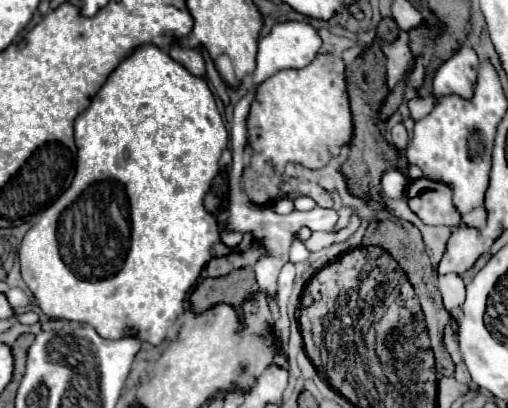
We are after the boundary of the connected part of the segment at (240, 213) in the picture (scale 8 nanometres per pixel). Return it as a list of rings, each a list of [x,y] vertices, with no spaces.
[[[246,96],[240,100],[234,106],[234,122],[232,122],[232,130],[230,130],[230,136],[232,136],[232,156],[234,156],[234,164],[232,164],[232,170],[228,172],[228,182],[230,182],[230,198],[228,198],[228,218],[224,222],[218,224],[220,230],[226,230],[226,232],[250,232],[254,234],[256,240],[260,240],[264,244],[266,249],[265,255],[254,265],[253,270],[256,276],[256,280],[259,289],[266,296],[268,300],[268,308],[272,312],[272,316],[276,316],[276,320],[280,318],[280,306],[278,306],[278,300],[276,300],[276,294],[278,294],[278,274],[280,274],[280,268],[288,262],[288,252],[290,252],[290,246],[292,242],[296,240],[296,234],[302,226],[308,226],[312,232],[318,232],[318,230],[332,230],[336,220],[338,220],[338,214],[336,210],[330,210],[330,208],[314,208],[314,210],[308,210],[308,212],[298,212],[294,210],[292,214],[288,216],[282,216],[282,214],[276,214],[272,208],[260,208],[260,206],[254,206],[246,194],[242,192],[240,188],[240,176],[242,176],[242,168],[244,168],[244,146],[246,146],[246,120],[248,119],[250,104],[252,100],[246,98]]]

